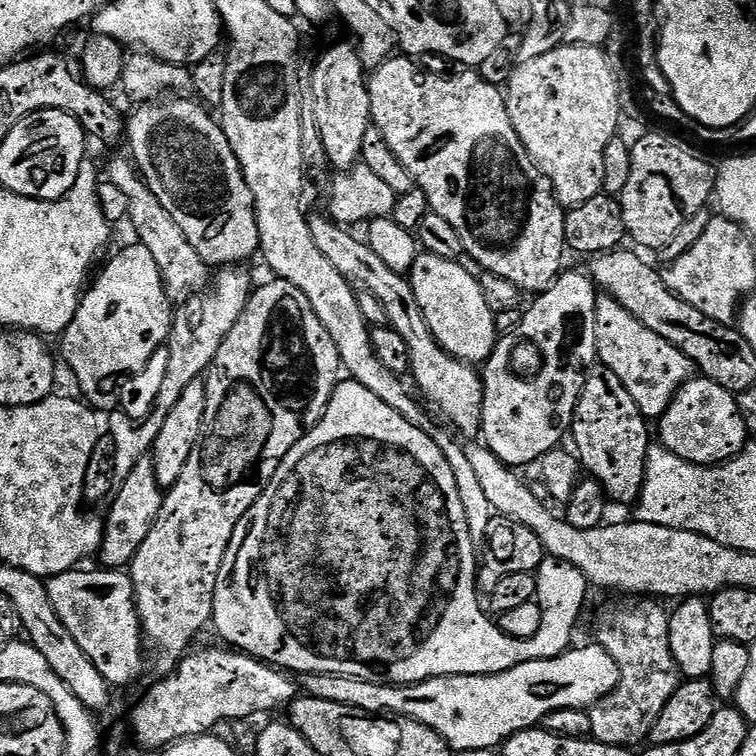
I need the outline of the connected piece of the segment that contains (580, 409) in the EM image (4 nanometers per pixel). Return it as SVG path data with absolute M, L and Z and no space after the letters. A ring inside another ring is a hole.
M603 366L589 368L584 389L578 398L576 413L572 419L570 440L576 443L574 451L580 458L581 469L591 479L597 480L601 484L604 488L604 495L609 501L617 500L618 503L629 504L629 506L635 505L639 501L650 447L648 428L650 428L649 421L644 419L638 406L634 406L634 398L630 398L626 386L622 386L622 382L618 382L618 374L614 374L614 370Z

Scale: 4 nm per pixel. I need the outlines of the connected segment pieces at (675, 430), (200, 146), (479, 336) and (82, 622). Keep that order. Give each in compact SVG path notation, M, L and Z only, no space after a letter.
M693 378L682 385L666 414L660 417L658 427L659 443L666 450L678 454L678 458L686 462L701 466L715 466L733 460L750 440L737 397L718 386L718 382L703 378Z
M164 94L148 103L141 103L135 109L137 112L133 116L127 117L126 141L128 140L129 146L132 147L130 156L141 177L150 186L154 198L158 198L158 202L162 202L162 206L166 206L166 214L170 214L170 218L174 218L174 222L178 222L178 230L182 230L182 234L186 234L186 242L190 242L190 246L194 246L194 250L198 250L198 254L205 264L209 266L215 266L215 264L220 264L216 266L240 266L245 263L243 260L250 259L252 255L255 257L260 251L260 235L254 210L254 198L250 194L250 186L246 186L238 158L234 154L223 128L214 119L213 113L211 116L208 113L211 111L203 103L197 102L195 99L187 100L187 98L188 96L184 94Z
M421 251L412 267L410 279L414 298L418 298L418 306L422 306L424 321L430 326L434 339L449 354L473 366L483 365L492 357L492 349L498 339L496 318L490 306L486 306L486 298L482 298L477 277L466 274L457 261Z
M84 570L47 577L50 602L62 626L74 634L74 642L78 642L86 658L98 666L98 674L102 674L109 685L128 684L139 678L140 667L146 664L146 649L136 613L131 575L124 570L80 571Z

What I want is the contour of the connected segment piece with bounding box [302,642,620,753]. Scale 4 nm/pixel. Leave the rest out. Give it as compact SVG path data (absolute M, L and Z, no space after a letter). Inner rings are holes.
M589 642L585 648L573 647L560 656L549 660L526 662L522 666L514 666L514 670L506 670L502 674L489 676L435 676L432 680L424 680L421 684L371 684L349 676L334 674L318 674L309 672L303 677L302 688L307 695L314 698L326 698L330 702L338 702L342 706L361 708L367 712L378 712L394 716L405 716L411 720L430 726L448 743L449 748L460 752L484 752L487 748L499 749L504 741L509 740L527 728L543 725L544 719L552 712L567 708L583 708L590 710L606 694L618 686L618 662L610 658L605 648L595 642Z

